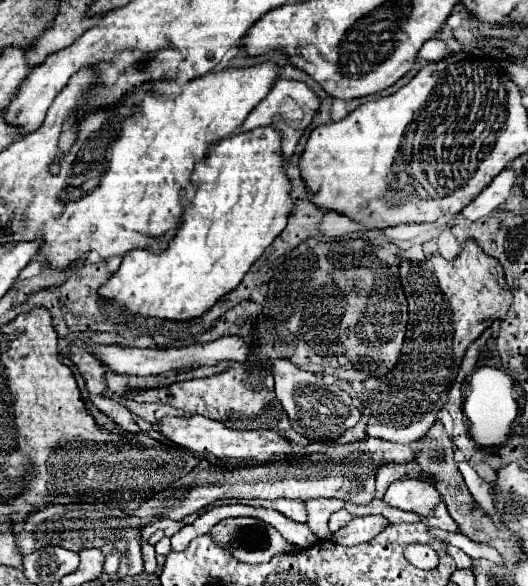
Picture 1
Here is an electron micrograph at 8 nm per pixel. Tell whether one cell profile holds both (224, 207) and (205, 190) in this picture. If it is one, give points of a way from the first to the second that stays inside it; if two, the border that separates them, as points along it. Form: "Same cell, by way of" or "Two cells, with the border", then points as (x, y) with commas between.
Same cell, by way of (213, 195)

